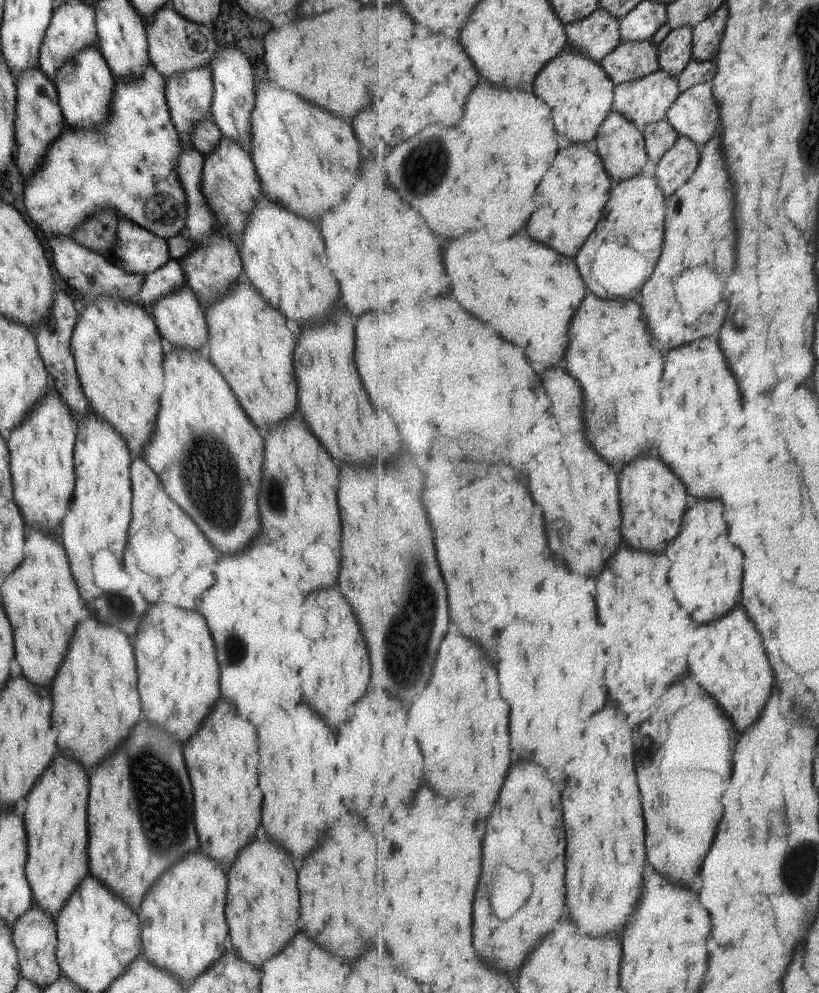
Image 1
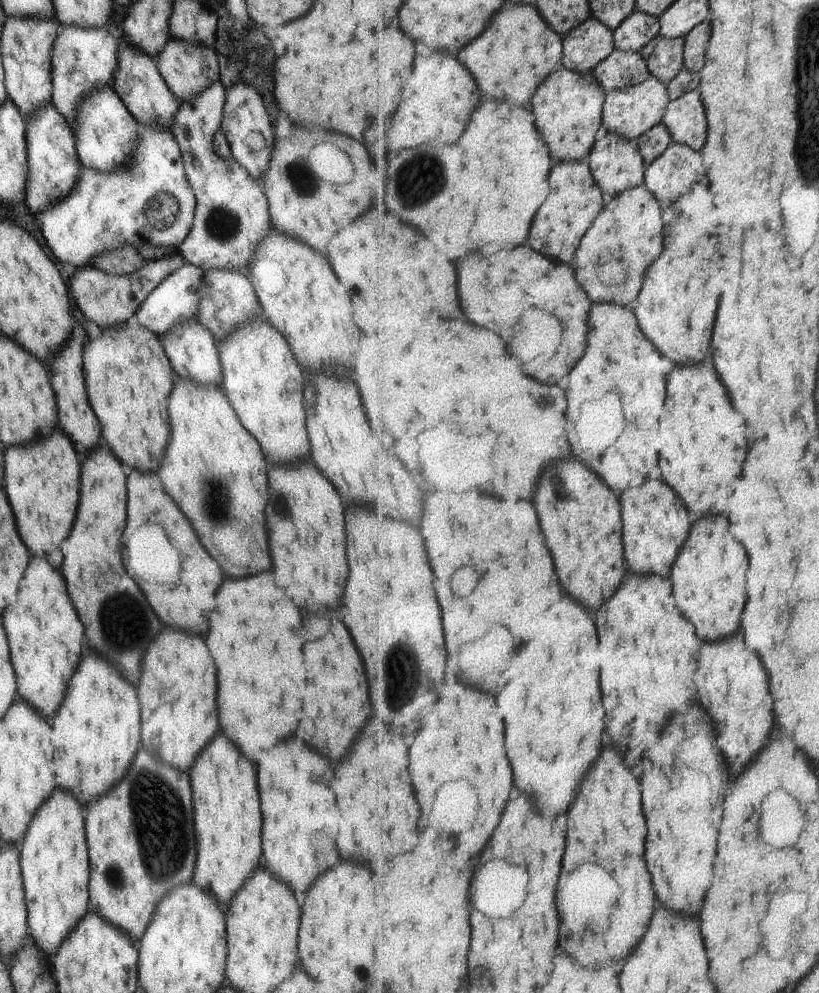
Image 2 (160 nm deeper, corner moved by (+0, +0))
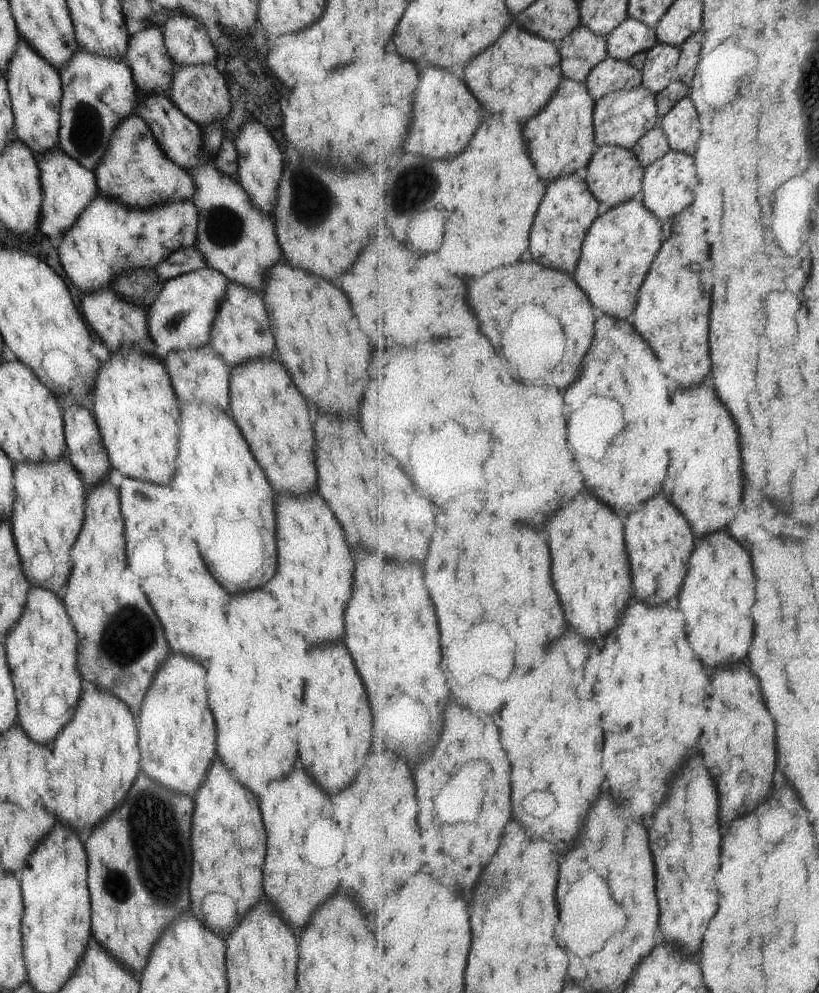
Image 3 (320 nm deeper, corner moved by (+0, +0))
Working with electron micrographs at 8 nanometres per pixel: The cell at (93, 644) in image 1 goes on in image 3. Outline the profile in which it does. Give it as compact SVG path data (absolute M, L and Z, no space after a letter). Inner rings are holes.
M81 682L81 698L73 718L53 738L49 760L45 760L45 768L49 768L49 796L53 796L53 824L61 822L79 832L101 822L123 802L139 772L137 735L137 723L125 704L93 688L93 684Z

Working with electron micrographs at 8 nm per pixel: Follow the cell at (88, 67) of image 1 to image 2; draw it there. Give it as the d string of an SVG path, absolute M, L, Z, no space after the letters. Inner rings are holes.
M113 88L91 90L91 94L87 94L76 109L76 124L71 130L80 165L103 173L112 172L129 161L140 138L138 124Z

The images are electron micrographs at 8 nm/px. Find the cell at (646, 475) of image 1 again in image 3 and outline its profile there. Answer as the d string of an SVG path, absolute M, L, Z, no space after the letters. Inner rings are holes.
M661 494L657 500L649 500L641 512L627 516L625 536L633 564L635 598L649 606L657 606L679 596L689 570L689 558L695 550L695 536L685 516Z

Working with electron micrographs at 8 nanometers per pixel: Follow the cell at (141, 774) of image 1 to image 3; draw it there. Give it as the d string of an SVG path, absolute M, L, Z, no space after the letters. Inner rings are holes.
M137 774L133 786L127 792L127 798L115 812L111 812L105 822L97 824L85 840L87 852L87 888L91 896L91 936L95 943L113 957L131 974L140 976L147 962L155 940L161 930L183 910L189 908L189 866L191 866L191 848L189 848L189 826L191 826L193 804L191 798L179 796L153 784L143 774Z

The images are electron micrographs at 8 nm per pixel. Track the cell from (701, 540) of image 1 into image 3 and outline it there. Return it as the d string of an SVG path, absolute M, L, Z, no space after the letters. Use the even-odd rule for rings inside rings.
M721 532L701 542L689 562L689 580L685 580L685 592L681 592L679 602L687 616L693 650L711 672L747 658L755 636L751 618L751 608L755 604L755 574L751 556L737 540Z

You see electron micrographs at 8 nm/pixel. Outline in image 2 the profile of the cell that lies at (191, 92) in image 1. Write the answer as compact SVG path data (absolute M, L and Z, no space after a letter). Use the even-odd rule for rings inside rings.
M215 80L205 90L201 90L197 96L189 101L178 102L178 112L174 117L170 134L177 142L184 169L184 176L196 199L192 226L187 237L176 247L184 263L205 269L224 269L234 271L241 275L248 274L248 263L256 252L258 243L271 230L268 203L262 188L253 181L247 172L237 165L233 158L221 159L216 156L212 144L214 135L220 131L220 121L224 106L225 84Z

